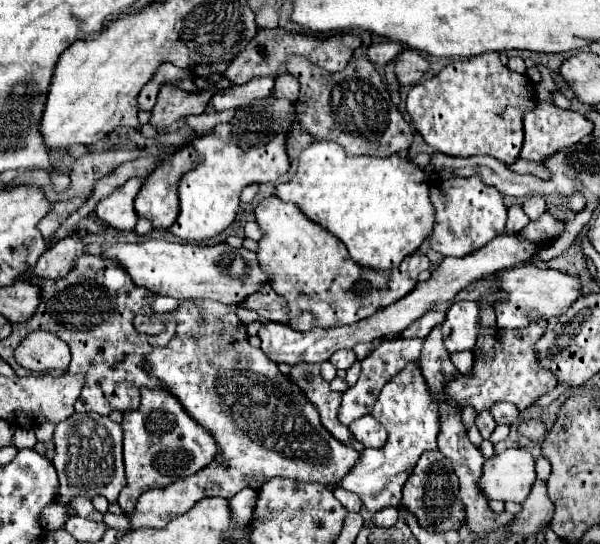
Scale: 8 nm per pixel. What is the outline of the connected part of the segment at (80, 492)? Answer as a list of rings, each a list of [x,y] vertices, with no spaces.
[[[73,415],[67,421],[61,421],[55,427],[55,457],[53,465],[59,473],[59,487],[55,501],[65,505],[67,517],[75,515],[71,501],[75,497],[93,499],[95,495],[103,495],[109,503],[117,501],[119,491],[125,487],[125,471],[123,471],[123,451],[121,451],[121,425],[113,423],[103,415]]]

